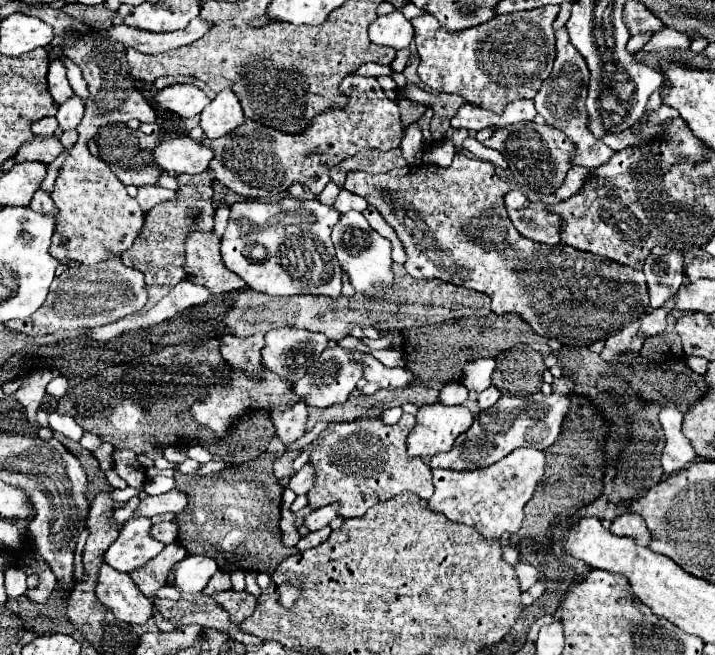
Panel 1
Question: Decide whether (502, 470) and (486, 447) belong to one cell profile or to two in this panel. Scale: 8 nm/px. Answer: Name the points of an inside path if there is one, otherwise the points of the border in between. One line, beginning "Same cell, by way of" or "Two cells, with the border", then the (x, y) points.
Two cells, with the border (432, 470), (443, 468), (458, 472), (472, 471), (495, 464), (518, 448), (544, 451)

